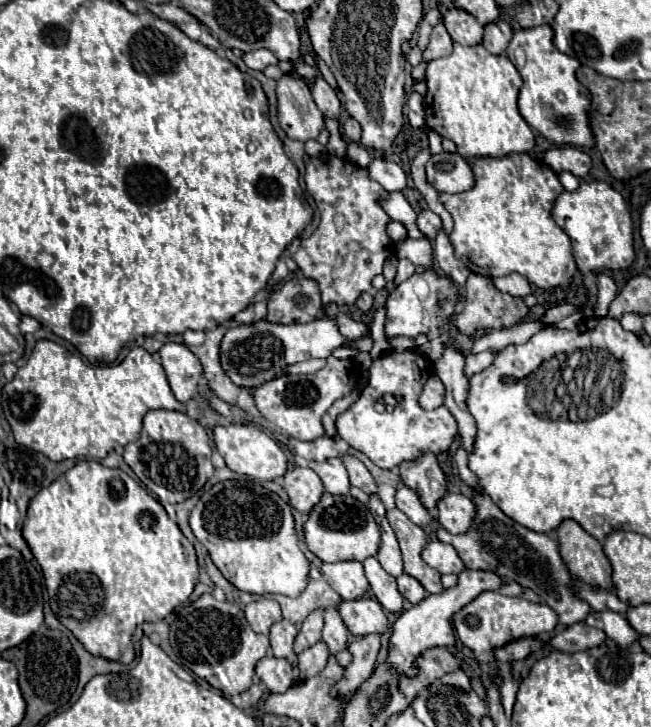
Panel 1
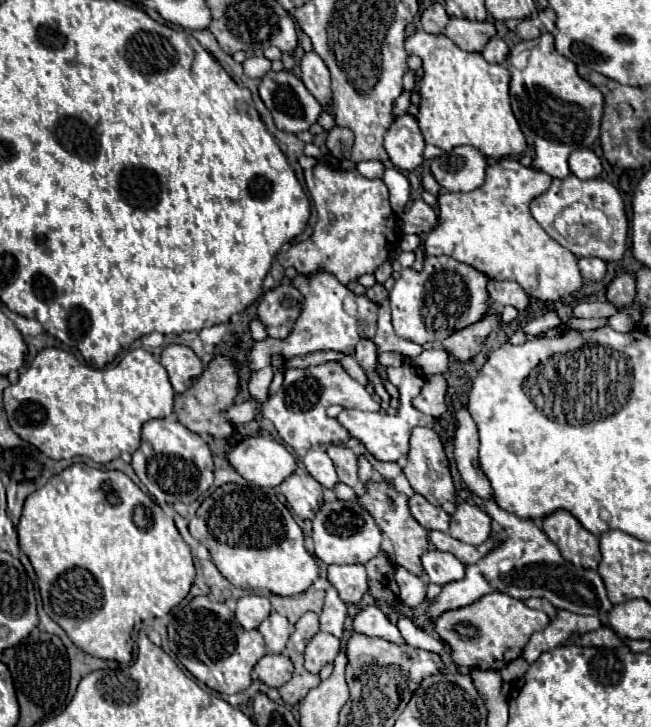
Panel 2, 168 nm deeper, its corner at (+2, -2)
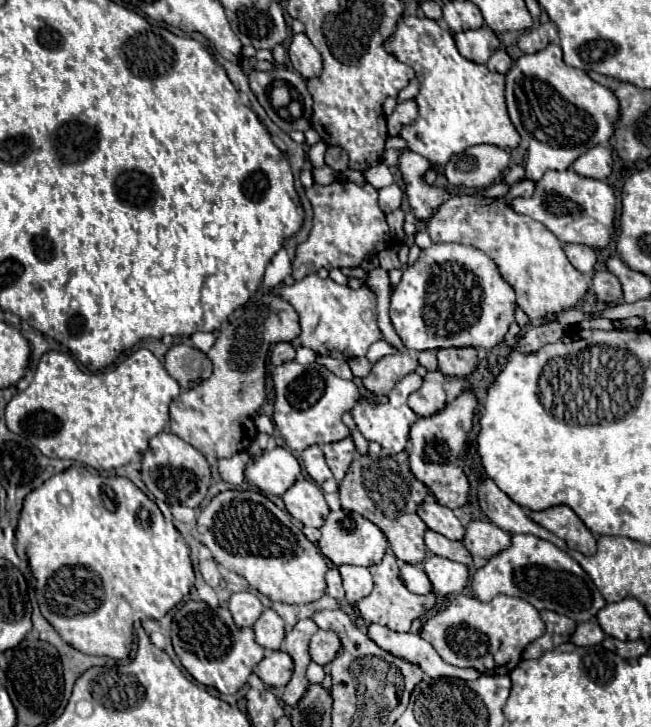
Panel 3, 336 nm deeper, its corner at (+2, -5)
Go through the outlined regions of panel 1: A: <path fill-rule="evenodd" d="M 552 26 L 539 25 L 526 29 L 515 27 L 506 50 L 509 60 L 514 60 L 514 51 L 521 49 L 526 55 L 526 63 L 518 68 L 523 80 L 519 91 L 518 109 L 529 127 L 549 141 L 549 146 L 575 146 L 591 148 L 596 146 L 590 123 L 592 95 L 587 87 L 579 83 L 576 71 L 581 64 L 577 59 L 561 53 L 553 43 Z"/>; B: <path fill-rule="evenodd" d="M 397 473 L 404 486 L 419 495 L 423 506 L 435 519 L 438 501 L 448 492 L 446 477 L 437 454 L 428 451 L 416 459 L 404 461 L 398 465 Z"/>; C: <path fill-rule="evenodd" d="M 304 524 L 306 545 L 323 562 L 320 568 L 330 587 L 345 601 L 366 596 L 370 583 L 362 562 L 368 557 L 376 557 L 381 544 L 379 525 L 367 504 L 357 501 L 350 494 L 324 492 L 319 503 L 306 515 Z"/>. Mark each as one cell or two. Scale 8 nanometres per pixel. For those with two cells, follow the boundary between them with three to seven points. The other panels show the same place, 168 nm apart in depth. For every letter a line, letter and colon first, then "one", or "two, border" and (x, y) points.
A: one
B: one
C: two, border (323, 562), (352, 559), (361, 562)

